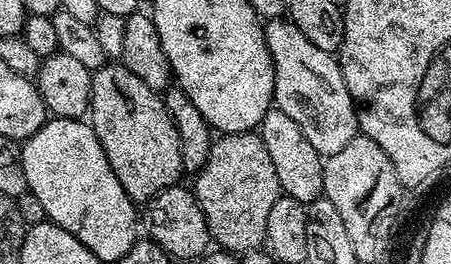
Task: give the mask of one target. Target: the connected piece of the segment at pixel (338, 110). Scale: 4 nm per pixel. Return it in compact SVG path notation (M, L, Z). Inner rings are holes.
M284 17L275 18L264 23L265 39L267 48L271 52L273 61L273 75L275 76L275 88L273 89L273 100L276 109L287 112L299 128L303 128L303 136L307 136L307 141L315 147L315 152L319 152L322 159L335 156L335 152L341 151L345 145L351 144L359 132L357 125L357 106L353 102L351 92L347 92L347 84L343 80L341 63L334 55L323 52L323 48L315 48L295 24Z

